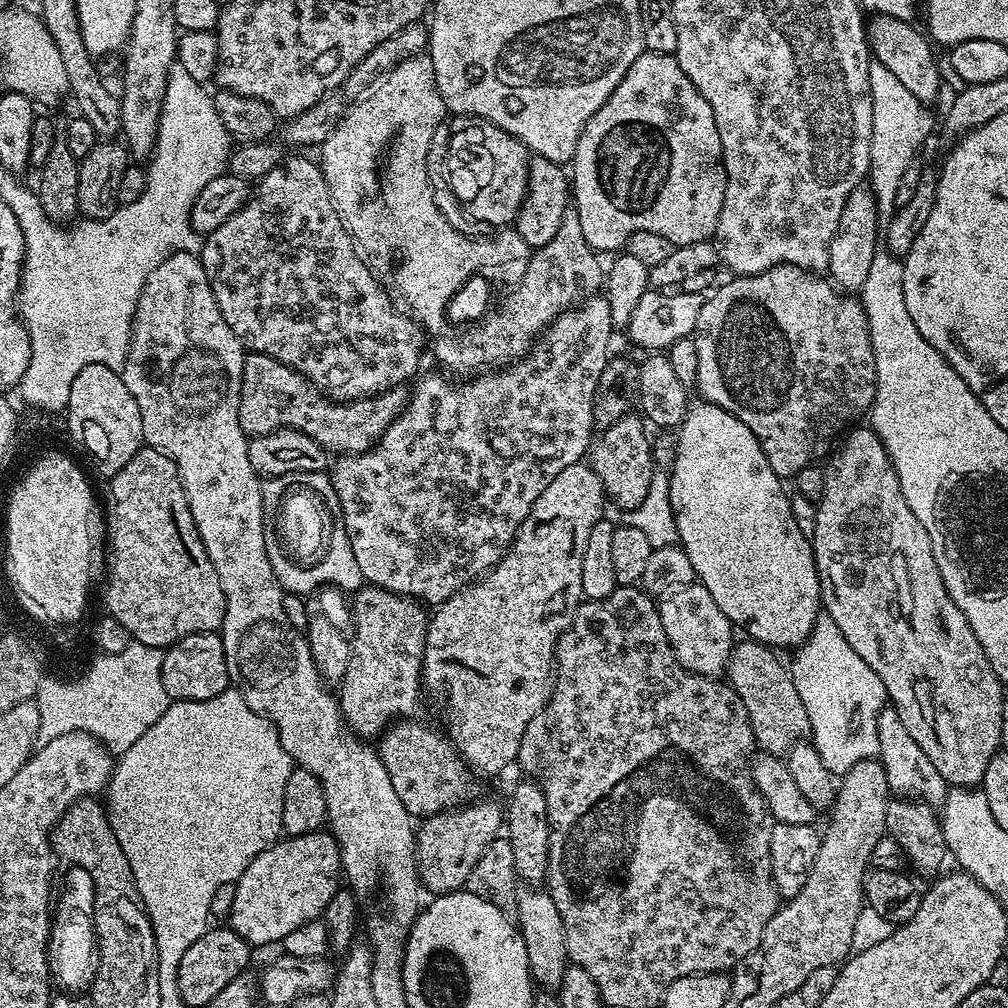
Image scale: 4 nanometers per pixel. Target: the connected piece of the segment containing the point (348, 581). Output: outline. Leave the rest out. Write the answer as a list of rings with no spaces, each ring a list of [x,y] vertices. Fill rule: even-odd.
[[[291,472],[285,476],[277,476],[271,481],[272,485],[267,485],[264,494],[264,533],[266,534],[266,554],[270,558],[270,566],[274,566],[274,574],[278,578],[280,587],[288,594],[311,594],[325,586],[335,586],[345,594],[355,594],[360,591],[365,583],[362,570],[358,570],[358,562],[354,562],[354,550],[350,546],[350,538],[344,529],[342,514],[340,513],[340,503],[338,494],[334,494],[334,486],[331,479],[324,472]],[[294,486],[307,486],[316,488],[316,492],[324,495],[324,500],[332,508],[332,513],[336,514],[336,521],[340,523],[332,531],[331,549],[324,559],[324,564],[310,569],[308,572],[299,572],[298,569],[292,568],[288,560],[284,560],[282,555],[282,546],[278,546],[278,514],[276,508],[282,503],[285,496],[292,493]]]

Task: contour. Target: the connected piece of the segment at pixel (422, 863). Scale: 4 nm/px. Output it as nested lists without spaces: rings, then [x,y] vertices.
[[[477,799],[471,804],[459,808],[451,808],[449,812],[439,812],[437,816],[429,816],[423,821],[424,825],[416,828],[416,874],[420,878],[421,885],[428,888],[436,896],[444,896],[448,892],[458,892],[464,888],[466,878],[470,878],[470,870],[474,870],[474,862],[482,858],[482,850],[490,846],[501,835],[502,825],[506,816],[492,800]]]

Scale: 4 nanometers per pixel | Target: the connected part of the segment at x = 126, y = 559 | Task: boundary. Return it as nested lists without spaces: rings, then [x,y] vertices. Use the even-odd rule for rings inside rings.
[[[142,447],[122,470],[118,470],[110,478],[112,484],[108,488],[108,548],[112,551],[112,561],[108,564],[108,585],[104,588],[104,604],[107,615],[113,616],[126,630],[130,630],[133,641],[145,643],[146,646],[154,646],[165,649],[169,644],[177,644],[182,638],[199,632],[214,632],[219,629],[224,620],[226,610],[226,598],[222,586],[218,582],[218,574],[206,554],[206,546],[202,546],[202,538],[198,534],[198,526],[194,522],[194,514],[190,514],[190,506],[186,502],[186,490],[180,481],[180,475],[176,469],[176,463],[166,454],[150,447]]]

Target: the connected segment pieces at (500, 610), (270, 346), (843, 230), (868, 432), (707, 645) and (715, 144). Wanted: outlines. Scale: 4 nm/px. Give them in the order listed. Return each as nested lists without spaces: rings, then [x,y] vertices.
[[[581,462],[574,466],[566,466],[542,494],[538,494],[538,502],[526,514],[522,526],[516,532],[516,538],[512,541],[512,547],[502,557],[493,568],[488,569],[478,580],[472,581],[461,590],[455,592],[451,598],[445,600],[431,613],[428,621],[428,633],[426,634],[426,650],[424,651],[424,675],[422,684],[425,689],[437,692],[444,699],[444,712],[448,715],[447,735],[450,737],[455,749],[459,752],[465,764],[472,769],[477,777],[496,776],[503,768],[508,768],[517,763],[516,755],[518,746],[522,746],[522,734],[526,726],[538,713],[542,711],[544,705],[548,703],[550,695],[550,681],[554,676],[554,661],[556,658],[556,644],[560,640],[560,635],[572,625],[572,619],[576,613],[576,607],[582,602],[584,591],[582,590],[582,554],[586,554],[586,538],[590,538],[590,530],[605,515],[603,482],[599,480],[598,474],[589,467],[587,463]]]
[[[300,154],[292,155],[283,159],[280,164],[274,166],[268,174],[258,180],[254,194],[249,195],[248,201],[230,219],[222,222],[222,226],[218,226],[218,230],[209,232],[203,237],[198,255],[206,270],[210,290],[218,302],[218,310],[222,310],[222,318],[226,318],[226,326],[230,326],[230,330],[242,341],[245,349],[261,352],[290,366],[295,372],[303,372],[307,380],[331,400],[345,402],[361,400],[367,396],[377,396],[388,388],[407,385],[409,383],[407,380],[411,381],[421,371],[421,369],[419,370],[420,355],[424,352],[425,333],[411,315],[405,314],[403,311],[400,313],[392,305],[393,297],[391,295],[388,297],[384,293],[385,285],[368,267],[365,257],[358,251],[352,235],[345,230],[342,218],[336,213],[336,203],[332,200],[330,190],[326,186],[326,178],[319,163],[315,159],[303,160]]]
[[[862,183],[850,192],[850,197],[842,208],[838,227],[827,248],[829,257],[826,272],[839,290],[854,294],[865,284],[880,242],[878,222],[880,222],[880,215],[877,210],[877,200],[873,196],[871,187],[867,183]]]
[[[871,426],[855,428],[853,427],[843,437],[843,440],[845,439],[844,445],[841,448],[839,445],[831,453],[830,459],[832,461],[824,468],[822,498],[815,501],[816,521],[814,522],[814,534],[810,539],[820,579],[822,608],[834,622],[834,626],[838,626],[842,638],[846,638],[850,650],[854,650],[854,654],[858,654],[858,658],[862,658],[862,662],[866,662],[866,666],[870,666],[870,670],[874,670],[874,674],[878,674],[878,678],[882,678],[882,686],[888,691],[891,707],[896,709],[898,717],[902,718],[902,723],[906,726],[907,733],[910,734],[911,738],[914,738],[915,742],[918,742],[919,749],[926,754],[927,758],[930,758],[931,765],[934,766],[935,770],[938,770],[946,784],[958,788],[975,788],[983,781],[986,766],[990,766],[990,758],[994,758],[1002,748],[1000,739],[1002,738],[1002,706],[1006,702],[1005,685],[994,674],[978,638],[974,638],[974,630],[970,630],[970,622],[966,618],[966,614],[962,614],[962,610],[958,610],[954,598],[950,598],[950,594],[942,582],[938,562],[934,562],[930,534],[926,534],[926,526],[922,526],[922,522],[918,522],[918,518],[914,518],[914,510],[910,510],[906,498],[902,498],[900,479],[894,470],[886,446],[882,446],[882,438],[878,438],[878,434]]]
[[[698,582],[683,585],[665,595],[658,604],[660,621],[672,652],[686,670],[703,676],[719,677],[727,669],[734,643],[734,626],[718,610],[710,590]]]
[[[647,50],[637,58],[626,70],[622,82],[606,98],[606,102],[586,122],[582,130],[582,138],[578,138],[578,146],[574,150],[570,161],[570,196],[574,201],[574,207],[578,218],[582,222],[582,235],[586,237],[586,242],[597,254],[616,254],[627,245],[628,237],[634,232],[649,232],[658,234],[666,238],[672,245],[689,244],[690,242],[702,242],[703,240],[712,240],[716,236],[716,227],[722,214],[722,202],[726,194],[726,174],[724,173],[724,159],[722,159],[722,142],[718,138],[718,126],[714,122],[714,110],[710,110],[710,102],[698,94],[694,82],[686,78],[682,66],[678,66],[675,55],[667,52],[649,52]]]

